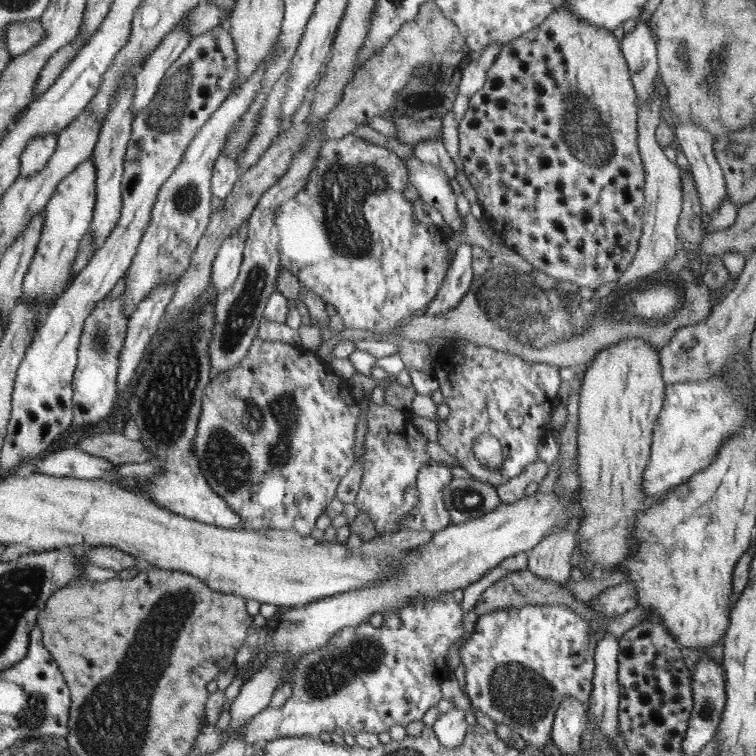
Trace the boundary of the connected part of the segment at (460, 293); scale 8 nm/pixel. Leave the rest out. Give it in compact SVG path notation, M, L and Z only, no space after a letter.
M464 243L457 247L455 259L447 272L447 278L435 299L422 311L426 315L444 315L462 302L474 280L472 268L472 245Z

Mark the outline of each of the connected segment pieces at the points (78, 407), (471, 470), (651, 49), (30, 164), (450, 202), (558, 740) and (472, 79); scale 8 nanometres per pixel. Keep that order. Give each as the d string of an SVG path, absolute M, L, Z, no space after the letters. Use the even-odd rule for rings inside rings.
M122 295L112 300L102 299L96 303L95 310L87 316L83 324L83 336L80 338L77 368L74 372L72 425L84 425L105 420L112 413L114 403L119 397L118 374L120 369L120 352L129 318L124 315Z
M466 340L462 347L454 347L453 343L447 344L439 351L439 355L442 368L433 372L432 377L440 383L439 389L444 395L444 403L450 408L448 417L438 426L440 446L456 458L458 466L486 485L497 487L508 482L510 478L520 476L528 464L538 461L538 444L544 438L556 436L550 424L550 414L558 406L558 368L548 364L528 364L521 357L518 358L518 355ZM483 435L494 436L502 445L504 460L495 470L489 470L475 455L474 442Z
M639 20L634 26L632 32L628 32L623 38L621 43L623 44L623 55L628 61L631 71L631 79L634 81L636 91L636 102L637 105L644 103L646 99L652 97L654 93L655 78L658 74L658 61L657 61L657 48L656 48L656 37L652 35L650 26Z
M42 134L32 138L27 150L22 156L22 169L19 175L30 176L40 170L49 162L52 153L57 147L57 134Z
M407 159L407 168L411 172L410 190L417 196L429 200L441 213L453 232L463 228L463 214L459 212L458 196L450 187L450 177L440 168L414 159Z
M568 697L564 699L555 715L551 738L561 754L582 754L582 733L586 730L586 704Z
M492 43L492 46L488 47L487 50L473 55L466 61L462 66L460 94L470 98L484 86L487 72L494 66L495 60L499 58L503 45L502 43Z

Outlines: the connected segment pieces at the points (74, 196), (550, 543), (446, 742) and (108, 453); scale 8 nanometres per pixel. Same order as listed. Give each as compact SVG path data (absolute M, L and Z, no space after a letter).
M86 159L79 167L72 173L65 176L59 182L59 186L51 196L50 202L47 203L45 215L45 222L40 234L40 240L30 263L28 272L26 272L22 286L22 297L28 297L30 305L36 309L42 309L44 305L50 303L50 297L54 299L64 294L67 290L69 282L73 280L73 266L78 256L80 246L82 246L85 235L91 230L91 224L94 222L95 203L98 202L98 193L96 187L98 186L98 169L92 159Z
M576 526L562 532L552 532L542 543L527 551L528 570L538 578L566 584L568 578L571 578L576 546Z
M453 707L446 713L440 713L433 724L436 736L442 741L444 747L454 749L464 742L467 736L468 722L463 708Z
M122 433L96 434L86 436L76 444L80 450L104 458L116 465L127 465L128 463L145 463L154 458L152 452L148 452L148 446L139 441L128 440Z

